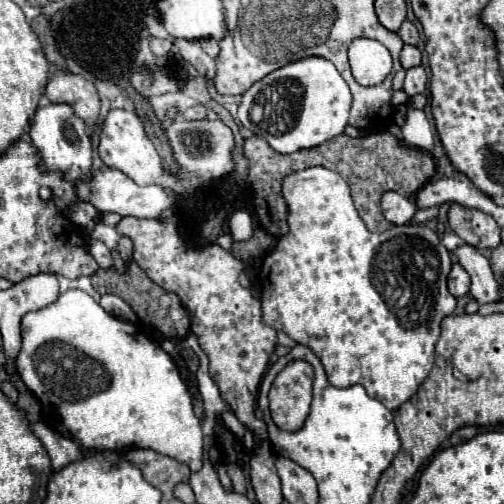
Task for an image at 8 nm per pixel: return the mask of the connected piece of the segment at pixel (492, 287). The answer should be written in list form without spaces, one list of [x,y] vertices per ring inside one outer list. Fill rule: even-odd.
[[[461,245],[453,251],[457,263],[471,275],[471,295],[479,303],[495,303],[499,299],[499,285],[489,267],[489,259],[471,245]]]

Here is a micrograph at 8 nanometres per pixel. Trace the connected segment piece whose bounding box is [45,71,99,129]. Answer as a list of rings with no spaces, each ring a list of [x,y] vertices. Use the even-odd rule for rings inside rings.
[[[55,71],[49,77],[45,95],[49,101],[67,101],[75,113],[95,129],[99,117],[99,95],[93,81],[71,71]]]

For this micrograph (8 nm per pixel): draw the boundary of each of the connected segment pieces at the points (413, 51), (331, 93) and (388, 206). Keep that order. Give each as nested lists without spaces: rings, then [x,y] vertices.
[[[405,45],[403,51],[401,51],[401,65],[403,65],[403,69],[419,67],[421,65],[421,51],[417,47]]]
[[[303,57],[251,85],[247,93],[243,93],[237,117],[243,127],[263,137],[275,151],[295,153],[341,135],[349,119],[349,109],[351,91],[335,65],[323,57]]]
[[[387,191],[381,199],[381,207],[383,207],[383,215],[387,221],[391,221],[393,225],[407,225],[411,223],[417,207],[411,199],[395,193],[395,191]]]

